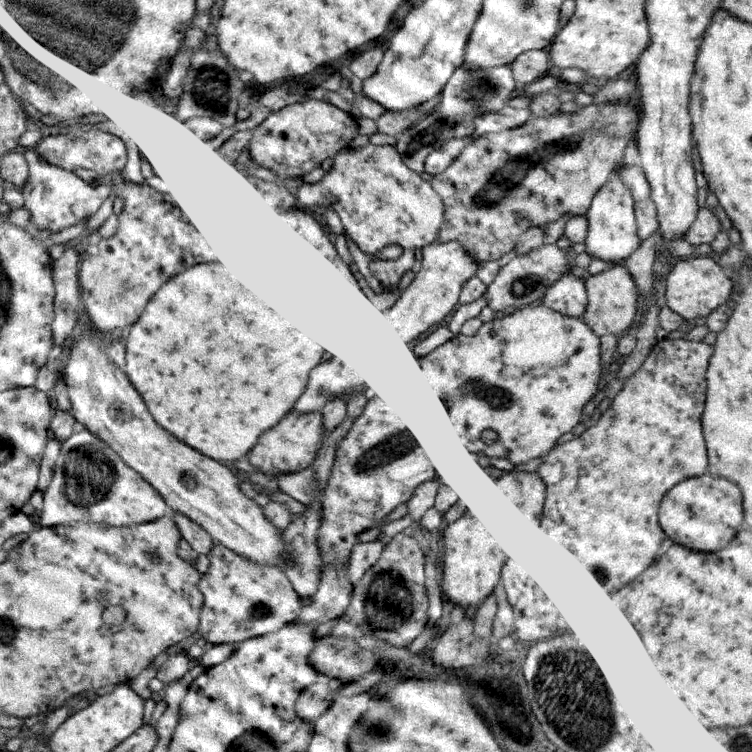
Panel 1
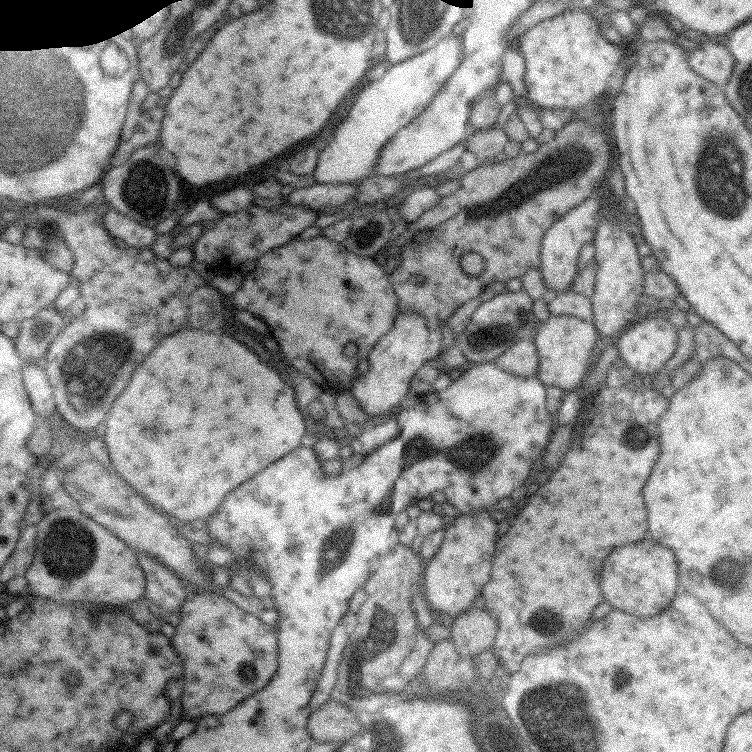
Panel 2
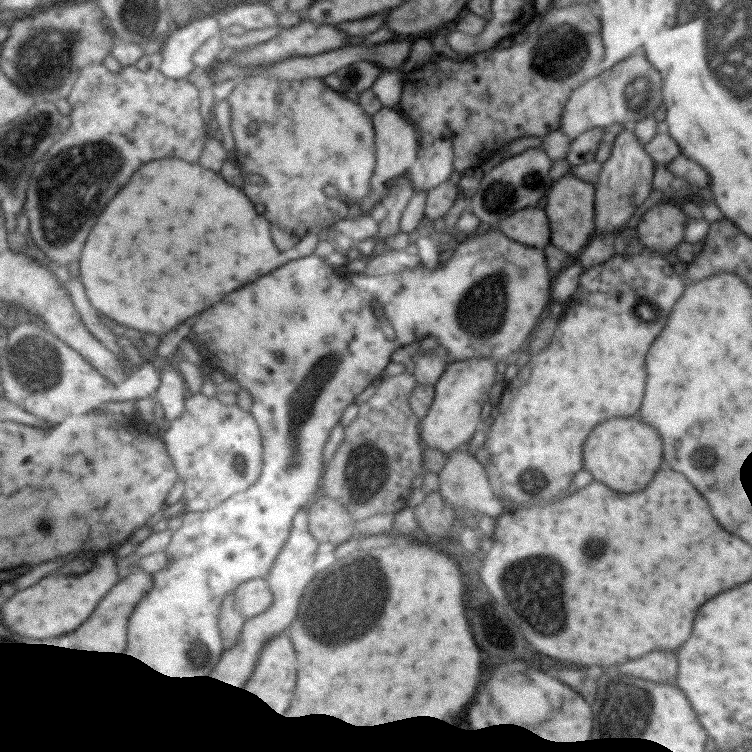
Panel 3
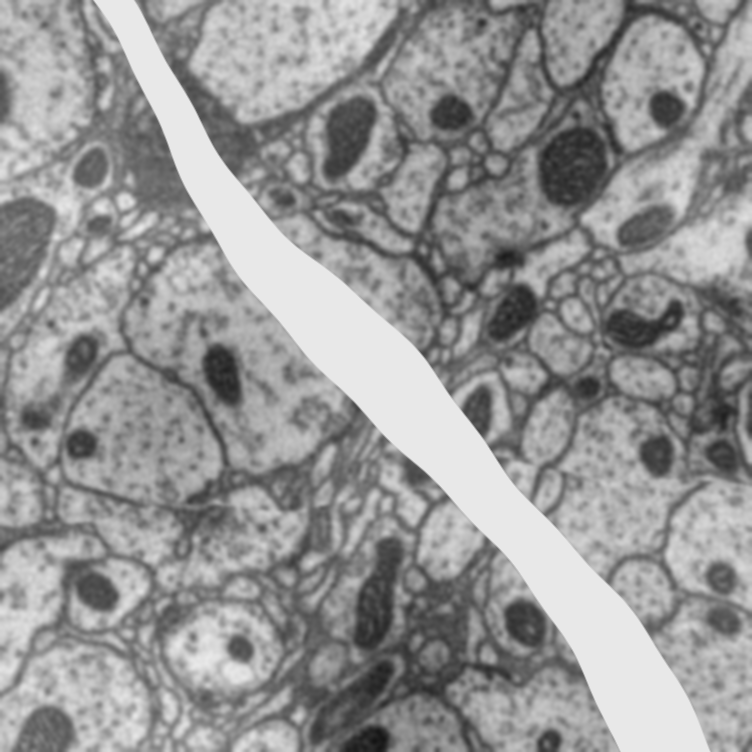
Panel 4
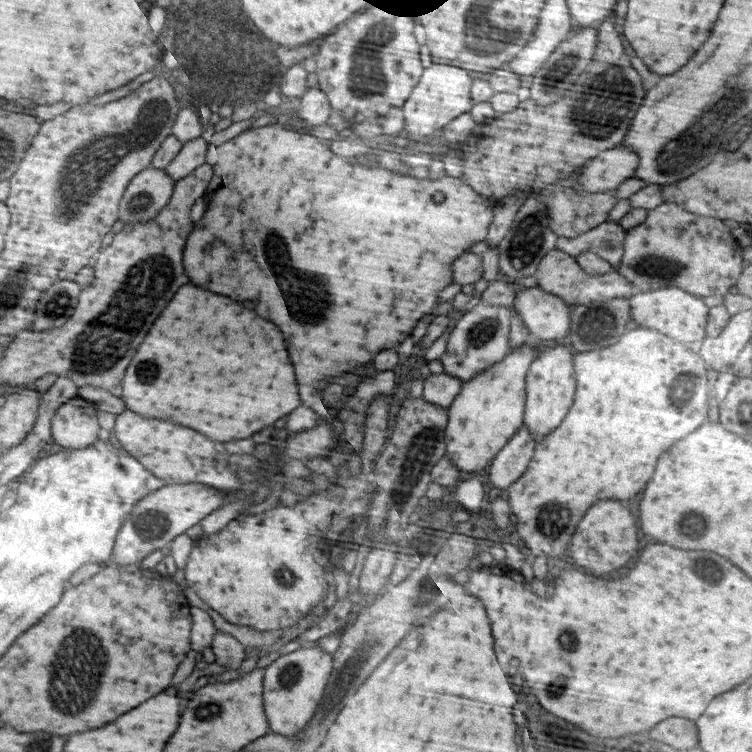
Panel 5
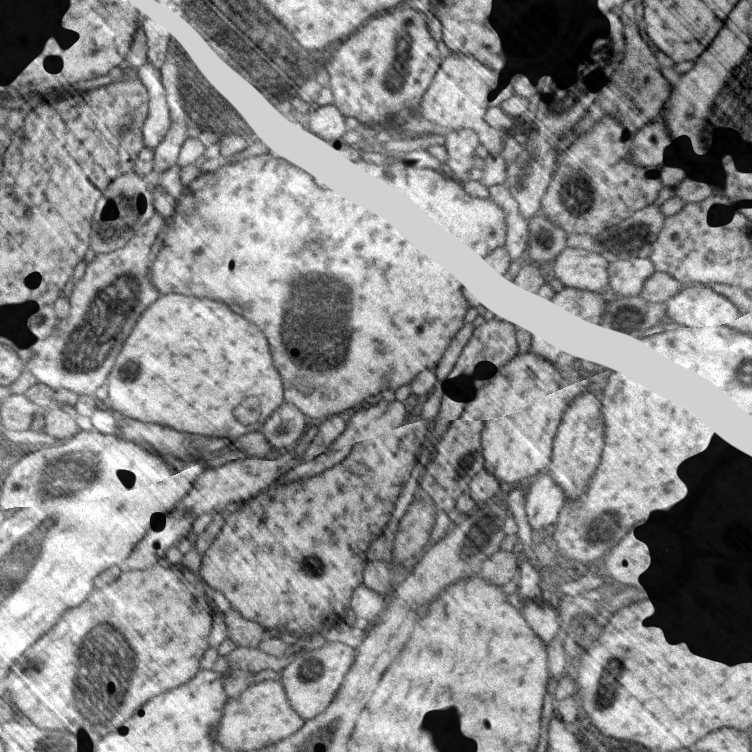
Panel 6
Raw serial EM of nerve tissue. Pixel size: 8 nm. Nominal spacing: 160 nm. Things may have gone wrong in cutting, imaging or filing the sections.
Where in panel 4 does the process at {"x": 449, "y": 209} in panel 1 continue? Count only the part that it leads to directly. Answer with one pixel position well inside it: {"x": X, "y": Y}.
{"x": 491, "y": 223}

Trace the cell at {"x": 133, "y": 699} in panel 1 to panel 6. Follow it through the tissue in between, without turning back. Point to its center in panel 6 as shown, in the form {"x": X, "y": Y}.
{"x": 173, "y": 732}

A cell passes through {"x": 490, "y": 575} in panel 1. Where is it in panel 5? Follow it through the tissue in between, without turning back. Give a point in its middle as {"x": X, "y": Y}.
{"x": 486, "y": 414}

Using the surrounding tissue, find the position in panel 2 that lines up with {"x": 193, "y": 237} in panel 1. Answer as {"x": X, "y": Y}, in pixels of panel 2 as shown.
{"x": 174, "y": 301}

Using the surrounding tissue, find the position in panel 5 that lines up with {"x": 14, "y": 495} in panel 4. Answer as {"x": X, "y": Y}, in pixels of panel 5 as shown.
{"x": 83, "y": 421}

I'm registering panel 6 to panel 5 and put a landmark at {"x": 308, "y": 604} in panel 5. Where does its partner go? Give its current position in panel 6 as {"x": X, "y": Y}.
{"x": 331, "y": 597}

